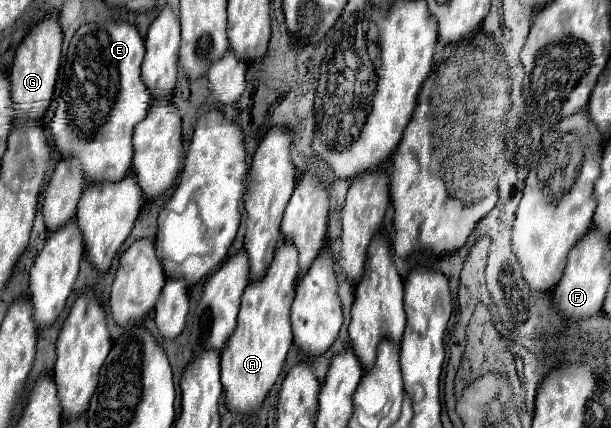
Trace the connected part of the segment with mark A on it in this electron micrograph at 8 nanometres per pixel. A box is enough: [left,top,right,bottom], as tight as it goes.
[221,242,297,412]

